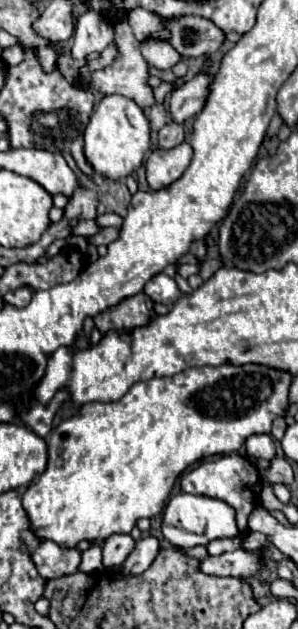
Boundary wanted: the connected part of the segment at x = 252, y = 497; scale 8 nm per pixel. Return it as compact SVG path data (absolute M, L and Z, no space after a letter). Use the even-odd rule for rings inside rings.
M238 453L222 455L222 457L212 459L212 461L202 461L198 467L194 467L188 473L182 475L180 485L182 485L184 493L196 493L196 495L206 495L206 497L222 499L230 507L234 507L240 531L246 531L248 515L256 509L256 505L260 501L258 495L260 495L260 489L262 489L258 469L246 457L240 457Z

